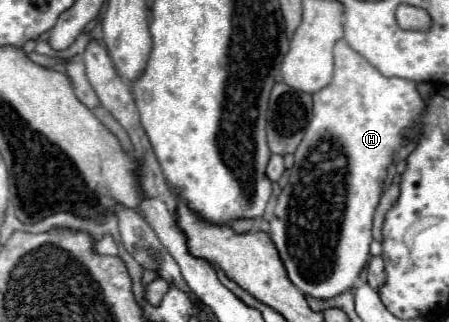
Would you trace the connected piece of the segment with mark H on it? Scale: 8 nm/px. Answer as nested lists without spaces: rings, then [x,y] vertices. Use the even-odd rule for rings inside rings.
[[[343,39],[335,43],[333,81],[319,93],[313,93],[313,119],[295,151],[295,165],[289,171],[289,183],[279,193],[269,221],[269,237],[279,251],[287,277],[299,291],[313,299],[327,301],[353,289],[361,269],[371,257],[369,245],[373,241],[373,213],[383,193],[387,167],[407,141],[401,133],[405,129],[415,131],[425,109],[427,105],[423,103],[415,81],[385,77]]]

